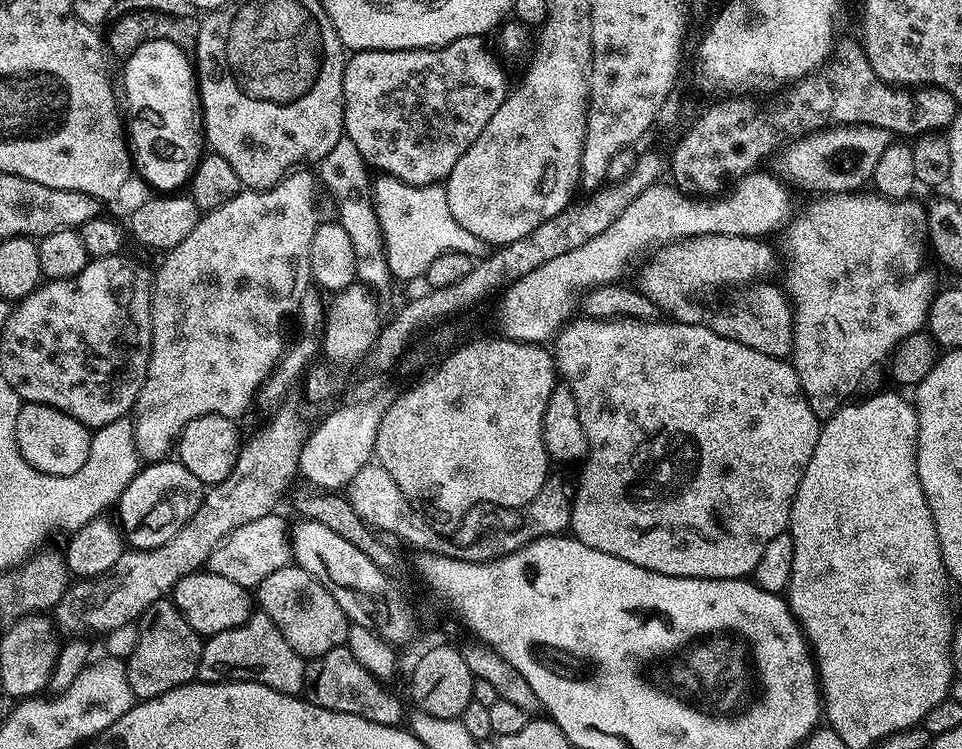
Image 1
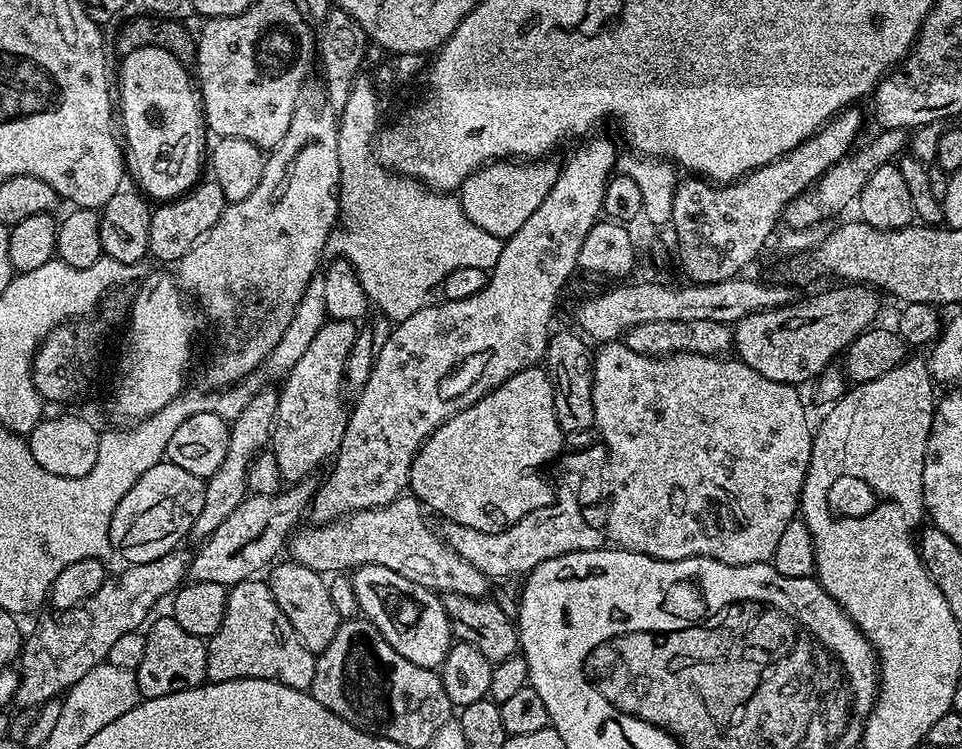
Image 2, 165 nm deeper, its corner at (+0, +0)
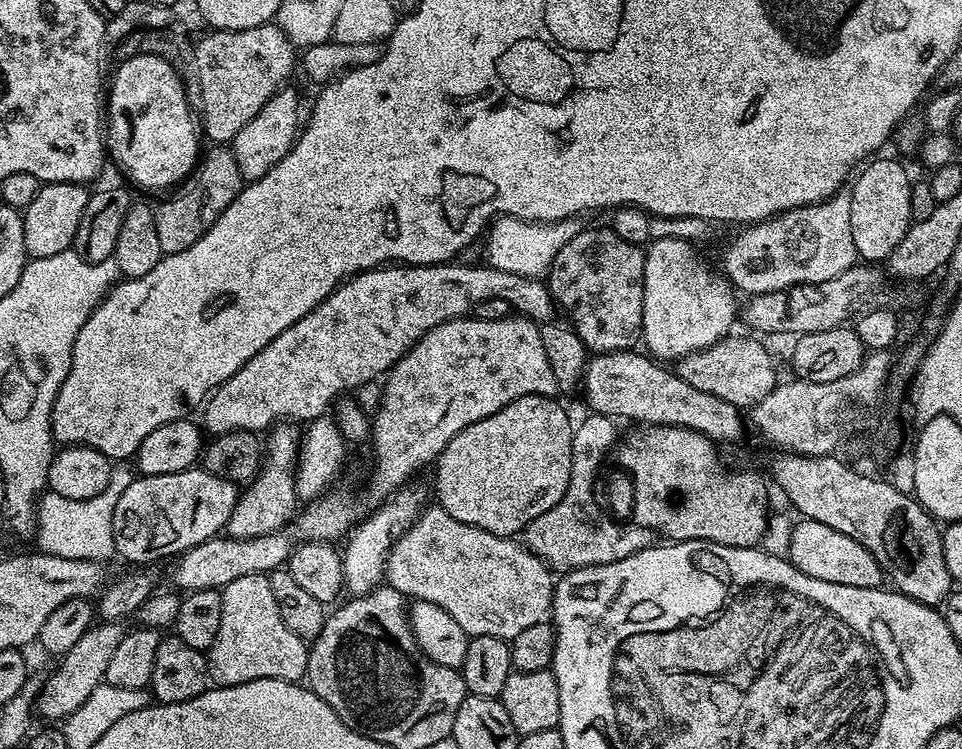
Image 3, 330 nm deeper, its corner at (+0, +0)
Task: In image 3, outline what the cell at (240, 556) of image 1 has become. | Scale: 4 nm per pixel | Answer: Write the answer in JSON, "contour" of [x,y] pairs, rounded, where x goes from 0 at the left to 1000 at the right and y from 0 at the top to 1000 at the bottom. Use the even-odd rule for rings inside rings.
{"contour":[[[456,676],[442,677],[432,696],[407,725],[399,757],[399,774],[402,784],[414,788],[422,798],[459,809],[459,814],[464,814],[464,820],[468,820],[468,825],[472,825],[489,852],[517,849],[529,857],[548,837],[567,829],[573,816],[576,784],[573,760],[542,725],[526,716],[515,716],[484,697],[476,697],[476,692],[468,692],[468,686]]]}

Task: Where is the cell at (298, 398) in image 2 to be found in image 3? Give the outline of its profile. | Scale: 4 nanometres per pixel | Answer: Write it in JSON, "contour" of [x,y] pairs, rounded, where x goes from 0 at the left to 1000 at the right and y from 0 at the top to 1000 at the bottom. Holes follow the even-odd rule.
{"contour":[[[292,563],[277,582],[277,607],[272,614],[269,636],[248,658],[243,681],[235,701],[235,710],[242,721],[263,721],[282,710],[292,709],[295,698],[302,696],[310,684],[308,662],[308,626],[314,594],[313,573],[304,563]]]}

